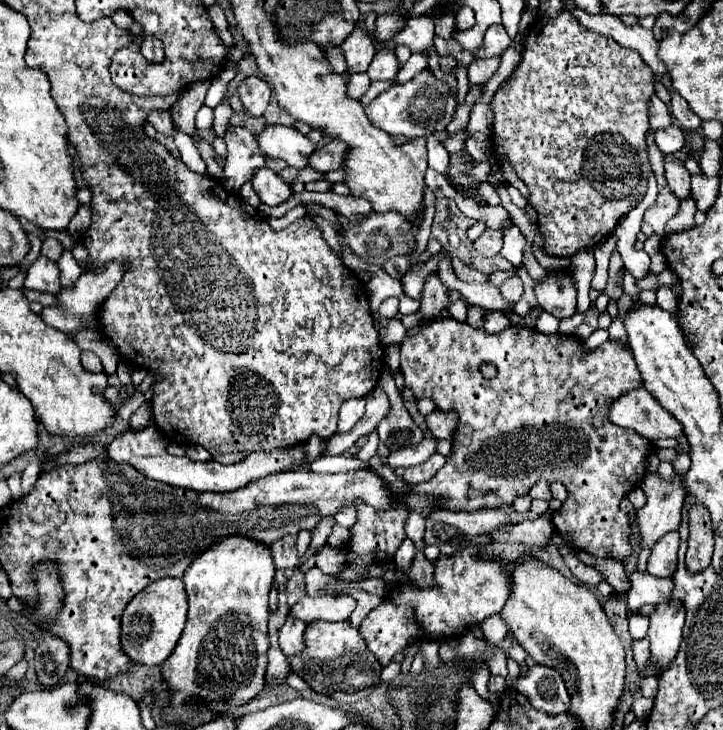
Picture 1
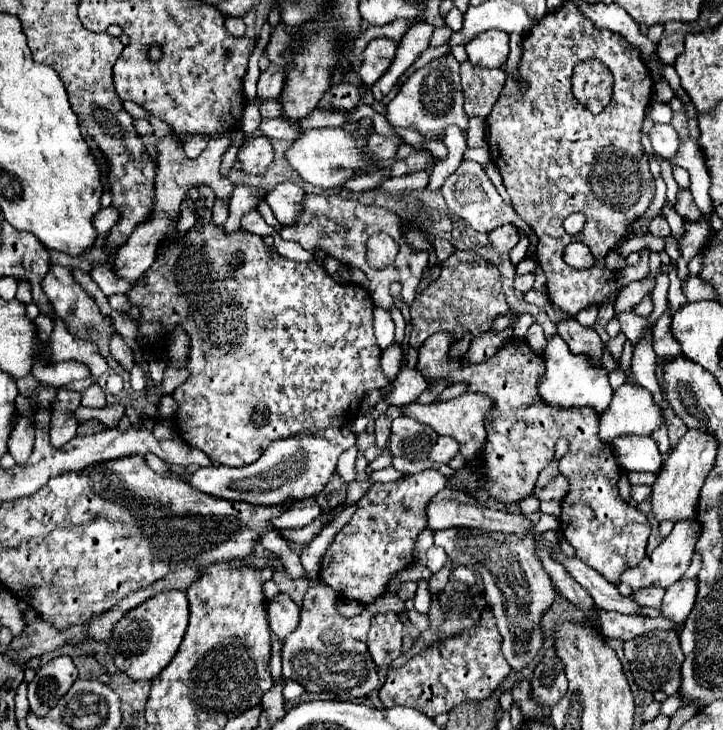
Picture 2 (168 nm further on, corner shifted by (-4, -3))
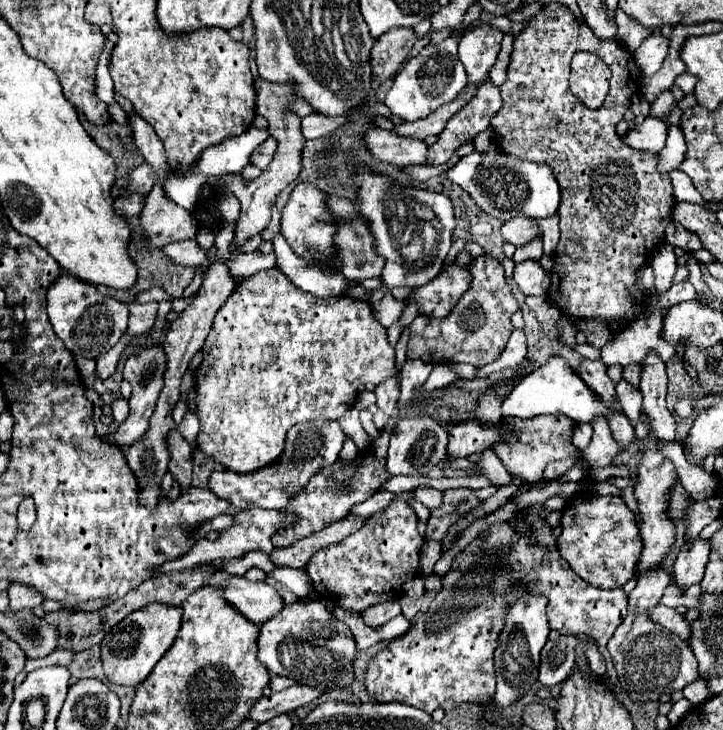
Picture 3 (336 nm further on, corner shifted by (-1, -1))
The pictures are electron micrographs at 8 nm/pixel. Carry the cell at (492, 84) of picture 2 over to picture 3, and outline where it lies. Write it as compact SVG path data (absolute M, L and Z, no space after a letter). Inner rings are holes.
M489 79L483 81L471 101L447 121L439 139L429 147L425 165L433 167L447 163L459 145L473 141L479 131L489 127L489 119L501 109L501 103L499 87Z

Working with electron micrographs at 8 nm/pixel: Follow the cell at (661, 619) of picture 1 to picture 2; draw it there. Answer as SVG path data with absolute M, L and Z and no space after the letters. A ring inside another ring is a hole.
M696 577L680 579L672 587L668 587L664 601L662 601L662 607L660 607L662 615L676 621L676 623L686 621L694 601L696 601L696 589L698 589Z

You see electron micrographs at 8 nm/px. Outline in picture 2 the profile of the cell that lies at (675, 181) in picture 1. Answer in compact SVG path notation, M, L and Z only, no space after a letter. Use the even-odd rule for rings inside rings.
M684 189L678 191L678 201L676 201L676 207L674 207L674 209L676 209L676 213L678 213L684 221L688 221L688 223L694 223L694 221L700 221L700 219L702 219L702 213L700 213L700 209L696 207L690 191L684 191Z

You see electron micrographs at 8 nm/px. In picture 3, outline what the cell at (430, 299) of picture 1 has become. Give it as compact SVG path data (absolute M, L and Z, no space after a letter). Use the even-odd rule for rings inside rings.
M479 255L469 263L467 269L471 273L471 287L463 293L463 297L457 301L447 317L435 319L427 315L417 315L409 325L409 359L421 359L425 363L457 361L471 363L473 367L483 367L497 359L505 349L507 339L513 331L509 317L519 309L519 305L505 279L503 265L489 255Z

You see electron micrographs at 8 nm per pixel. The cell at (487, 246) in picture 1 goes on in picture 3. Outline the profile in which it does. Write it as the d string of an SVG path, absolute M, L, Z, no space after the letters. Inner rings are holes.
M513 217L513 219L509 219L509 221L505 221L501 225L501 235L503 235L503 241L513 243L515 247L521 247L529 239L533 239L535 235L541 235L541 231L539 231L539 227L531 219L527 219L527 217Z

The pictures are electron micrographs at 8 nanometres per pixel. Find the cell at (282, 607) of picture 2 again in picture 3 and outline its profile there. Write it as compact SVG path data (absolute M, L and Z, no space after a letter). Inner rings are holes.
M245 577L231 579L231 583L225 587L225 599L259 627L285 607L285 601L275 587L265 581L251 583Z

